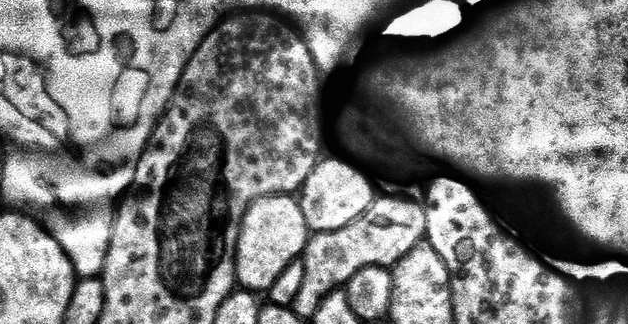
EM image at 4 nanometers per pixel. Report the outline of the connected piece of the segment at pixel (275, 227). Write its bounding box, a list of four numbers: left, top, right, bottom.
[234,195,311,295]

